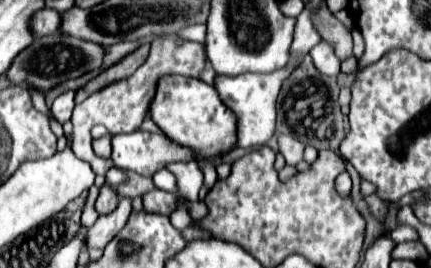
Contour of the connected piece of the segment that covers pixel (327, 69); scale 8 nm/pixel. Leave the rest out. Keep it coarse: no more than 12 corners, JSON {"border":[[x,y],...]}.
{"border":[[320,41],[309,55],[323,75],[337,75],[340,59]]}

